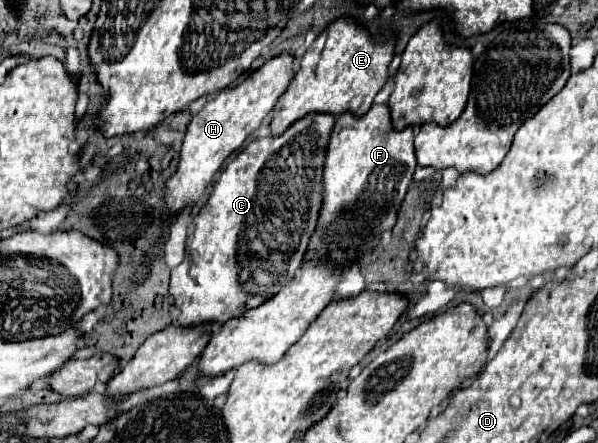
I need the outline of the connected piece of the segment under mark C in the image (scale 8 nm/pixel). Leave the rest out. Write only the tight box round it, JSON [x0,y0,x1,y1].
[169,116,335,328]

